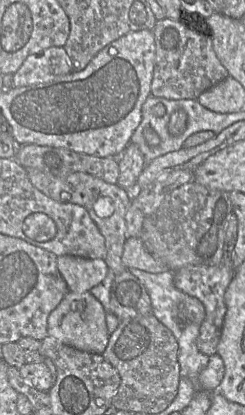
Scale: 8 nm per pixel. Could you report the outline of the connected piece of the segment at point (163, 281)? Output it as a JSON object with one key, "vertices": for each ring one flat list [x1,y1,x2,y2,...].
{"vertices":[[128,268,128,270,146,288,151,300,152,314,172,332,177,340,180,377,190,379,198,390,198,376,209,362,209,356,200,352,196,345,200,326,205,318,204,305,197,298,189,296,175,287,174,272,172,271,149,273,137,268]]}

